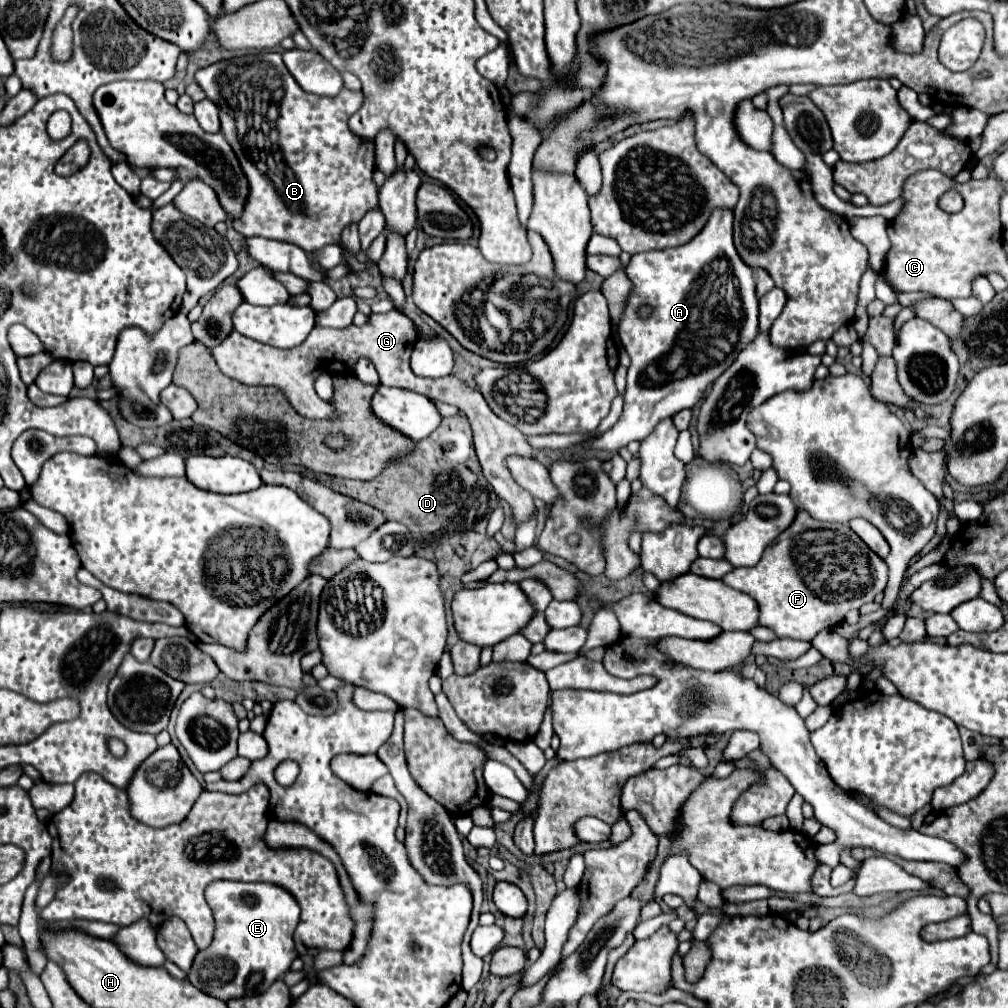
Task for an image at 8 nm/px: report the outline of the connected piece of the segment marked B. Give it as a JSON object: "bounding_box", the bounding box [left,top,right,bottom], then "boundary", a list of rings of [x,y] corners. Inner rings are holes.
{"bounding_box":[196,52,378,252],"boundary":[[[262,52],[262,54],[246,54],[246,56],[236,56],[236,58],[230,58],[230,60],[220,60],[220,62],[214,62],[206,68],[200,68],[196,72],[196,82],[200,84],[200,88],[206,92],[208,100],[212,100],[218,110],[220,110],[220,130],[226,138],[228,144],[232,144],[234,148],[234,154],[238,156],[238,162],[242,164],[242,170],[246,172],[246,180],[250,184],[250,200],[246,200],[246,208],[242,210],[242,216],[238,216],[238,220],[232,220],[232,226],[236,232],[240,232],[242,236],[250,238],[250,236],[262,236],[262,238],[270,238],[270,240],[282,240],[282,242],[290,242],[290,244],[296,244],[300,248],[304,248],[306,252],[312,252],[312,250],[320,250],[324,248],[326,244],[336,244],[340,242],[340,234],[342,234],[342,228],[352,224],[352,222],[358,222],[366,210],[378,206],[378,188],[372,180],[372,174],[374,174],[374,142],[372,140],[358,140],[358,136],[352,134],[352,130],[348,128],[348,118],[362,106],[362,92],[358,90],[348,90],[348,88],[342,88],[342,92],[338,96],[318,96],[318,94],[308,94],[304,92],[296,80],[292,78],[292,74],[286,70],[284,62],[282,62],[282,54],[276,54],[276,52]],[[268,86],[282,86],[284,90],[284,96],[282,100],[278,102],[278,118],[276,120],[268,120]]]}

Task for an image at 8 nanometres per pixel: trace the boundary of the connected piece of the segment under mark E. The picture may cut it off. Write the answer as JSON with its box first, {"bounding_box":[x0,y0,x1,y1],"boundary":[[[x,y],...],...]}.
{"bounding_box":[190,880,300,1000],"boundary":[[[218,880],[212,882],[206,892],[206,902],[212,908],[214,914],[214,936],[212,942],[206,950],[200,950],[194,958],[194,964],[190,968],[190,982],[192,986],[200,988],[202,992],[220,998],[220,1000],[230,1000],[230,998],[240,998],[240,996],[252,996],[260,994],[274,980],[278,980],[282,974],[290,970],[292,960],[298,956],[294,948],[292,934],[298,924],[300,916],[300,906],[292,898],[290,892],[286,892],[280,886],[274,884],[264,884],[264,882],[230,882],[230,880]]]}

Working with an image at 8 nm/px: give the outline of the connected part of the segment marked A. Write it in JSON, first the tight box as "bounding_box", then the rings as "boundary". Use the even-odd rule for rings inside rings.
{"bounding_box":[584,210,758,452],"boundary":[[[714,210],[704,230],[684,246],[644,252],[630,258],[626,268],[634,282],[634,292],[620,320],[620,340],[632,360],[628,368],[628,386],[624,396],[624,412],[618,424],[584,446],[618,452],[632,440],[644,440],[654,426],[684,408],[692,408],[706,388],[736,360],[740,350],[758,334],[758,298],[754,270],[738,256],[732,240],[732,210]],[[640,306],[650,306],[650,318],[636,318]]]}

